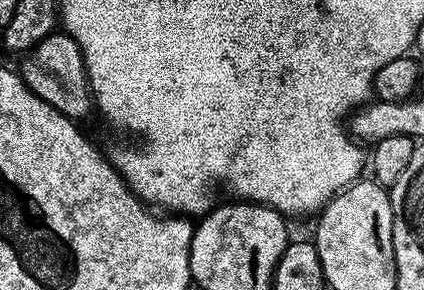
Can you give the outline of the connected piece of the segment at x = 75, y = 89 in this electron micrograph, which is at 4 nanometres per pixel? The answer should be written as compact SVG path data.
M60 30L48 34L19 62L18 72L27 87L72 121L80 122L94 110L94 99L81 48L68 34Z

